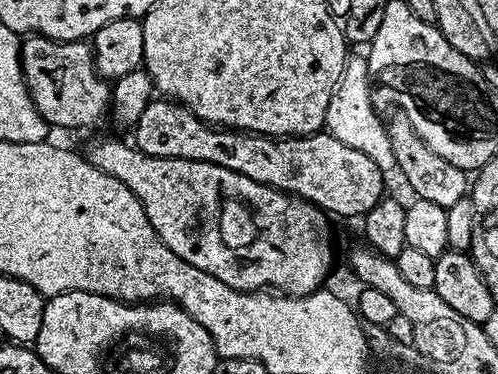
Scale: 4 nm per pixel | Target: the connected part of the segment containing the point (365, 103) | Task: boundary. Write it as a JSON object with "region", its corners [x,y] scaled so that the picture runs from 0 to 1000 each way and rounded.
{"region":[[[693,150],[691,187],[663,254],[663,286],[655,286],[655,318],[651,345],[671,372],[681,372],[695,382],[695,393],[711,393],[711,404],[727,404],[727,414],[737,414],[759,447],[773,457],[795,452],[791,436],[791,401],[783,396],[783,361],[777,332],[755,305],[759,294],[757,273],[747,265],[749,219],[739,201],[739,155]]]}

